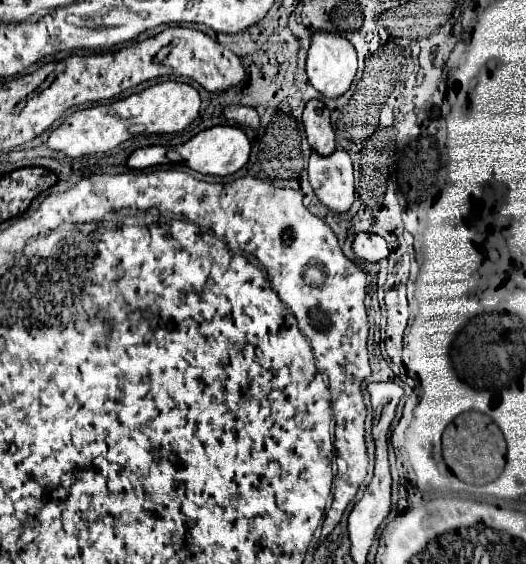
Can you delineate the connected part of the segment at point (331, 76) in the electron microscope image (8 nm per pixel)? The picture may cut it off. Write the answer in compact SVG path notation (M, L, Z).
M316 30L312 34L312 42L310 42L308 58L306 58L306 72L308 72L310 84L322 96L326 96L326 98L342 96L350 88L350 84L356 76L356 50L354 50L352 42L348 42L340 34L326 32L326 30Z

